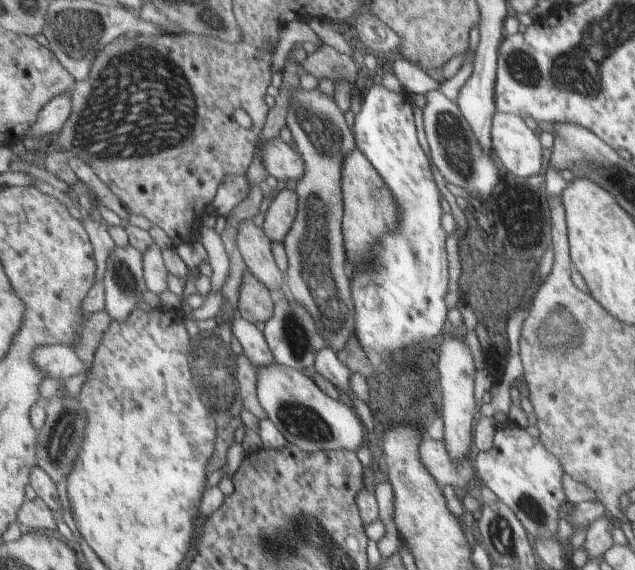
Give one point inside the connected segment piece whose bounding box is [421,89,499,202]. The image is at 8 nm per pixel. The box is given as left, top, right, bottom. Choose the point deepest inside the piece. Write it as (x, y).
(456, 154)

